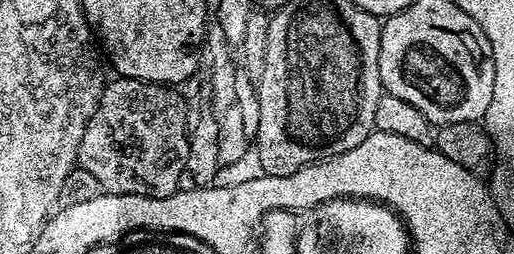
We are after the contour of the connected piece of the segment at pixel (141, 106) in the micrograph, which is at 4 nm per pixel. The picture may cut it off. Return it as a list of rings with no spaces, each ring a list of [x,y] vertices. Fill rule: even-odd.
[[[121,76],[103,85],[101,100],[89,118],[77,149],[77,165],[84,172],[100,180],[103,191],[108,194],[127,194],[145,198],[167,198],[177,194],[178,181],[183,180],[188,156],[189,125],[186,108],[181,98],[163,83],[142,82]]]

